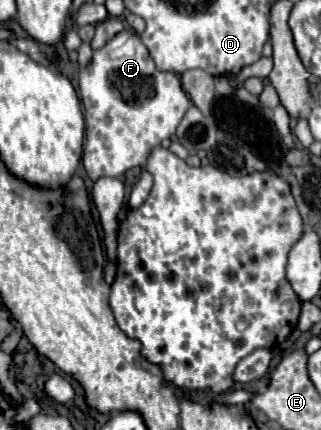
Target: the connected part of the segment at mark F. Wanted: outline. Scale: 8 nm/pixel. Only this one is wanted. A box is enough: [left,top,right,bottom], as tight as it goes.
[78,29,192,181]

